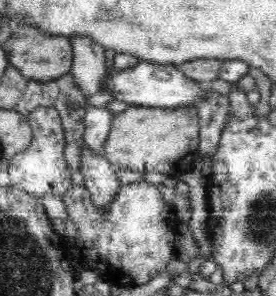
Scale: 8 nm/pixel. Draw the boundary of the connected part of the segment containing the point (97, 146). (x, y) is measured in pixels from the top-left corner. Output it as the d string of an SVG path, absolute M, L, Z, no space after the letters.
M87 105L87 113L83 117L85 131L83 143L88 146L89 151L99 157L103 157L103 147L106 146L106 136L112 127L114 113L105 107Z

